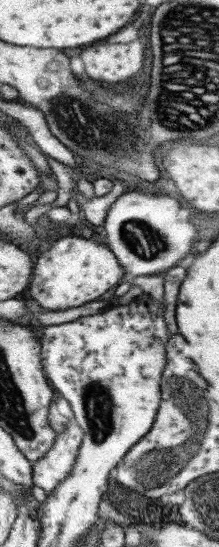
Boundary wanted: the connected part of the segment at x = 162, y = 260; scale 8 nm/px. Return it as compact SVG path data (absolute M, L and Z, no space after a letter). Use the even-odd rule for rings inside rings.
M130 191L122 194L114 202L115 206L110 208L101 228L110 248L126 267L126 276L122 282L130 281L136 276L163 275L170 268L182 264L188 256L196 254L198 228L190 222L190 218L180 218L182 207L187 206L182 206L178 195L176 198Z

